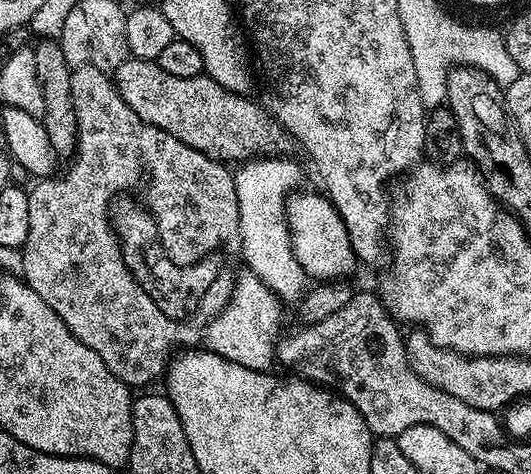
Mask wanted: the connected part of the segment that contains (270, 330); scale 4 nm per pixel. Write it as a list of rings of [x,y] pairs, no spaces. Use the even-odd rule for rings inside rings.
[[[245,271],[237,275],[228,305],[202,333],[207,351],[218,354],[227,363],[229,360],[236,368],[244,368],[248,372],[268,372],[274,364],[274,349],[281,335],[280,308],[282,301],[255,274]]]

